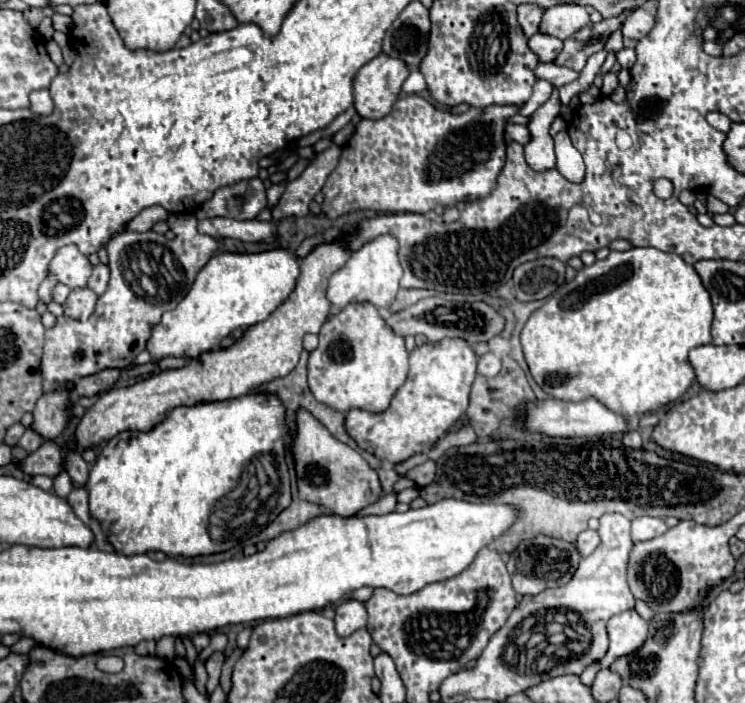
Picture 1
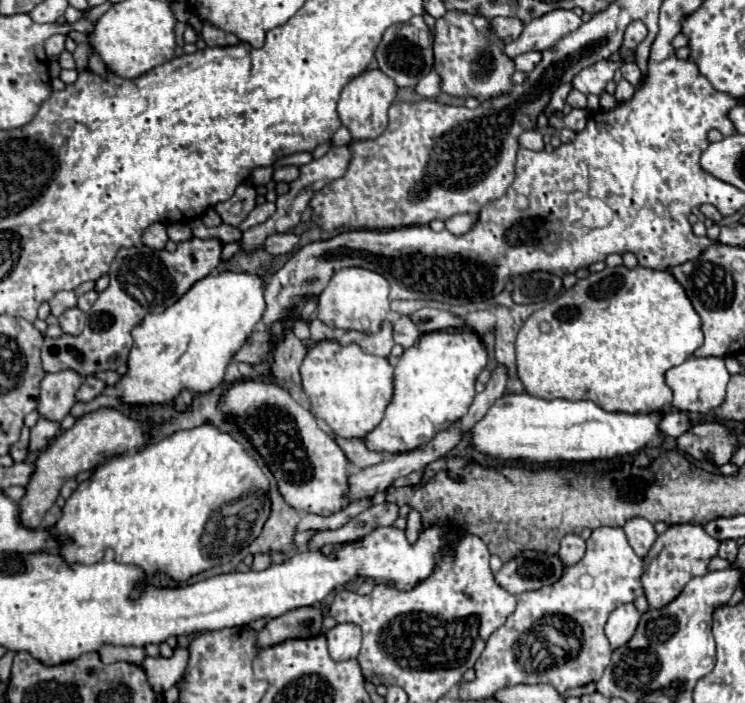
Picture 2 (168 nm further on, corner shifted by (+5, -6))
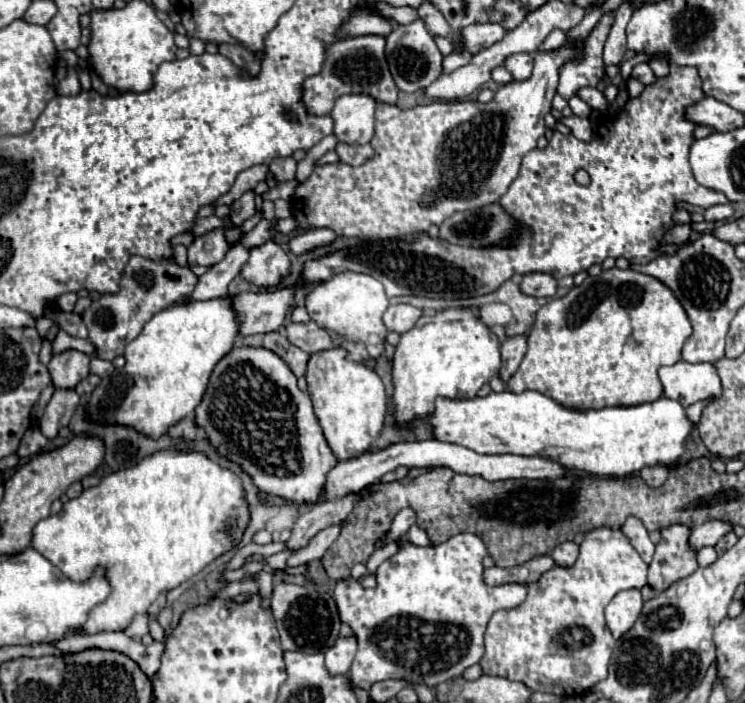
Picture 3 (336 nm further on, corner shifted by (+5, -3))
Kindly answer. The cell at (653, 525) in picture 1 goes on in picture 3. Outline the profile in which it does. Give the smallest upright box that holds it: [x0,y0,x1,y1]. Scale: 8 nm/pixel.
[621,517,655,563]

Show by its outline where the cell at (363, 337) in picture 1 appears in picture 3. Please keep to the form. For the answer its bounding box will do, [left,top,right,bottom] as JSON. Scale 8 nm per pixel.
[305,347,387,461]

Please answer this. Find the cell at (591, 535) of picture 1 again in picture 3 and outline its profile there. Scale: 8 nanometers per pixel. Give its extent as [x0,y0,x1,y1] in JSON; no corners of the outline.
[553,541,579,567]

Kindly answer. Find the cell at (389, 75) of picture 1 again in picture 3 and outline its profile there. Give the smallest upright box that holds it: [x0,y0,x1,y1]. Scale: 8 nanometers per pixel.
[331,93,377,145]

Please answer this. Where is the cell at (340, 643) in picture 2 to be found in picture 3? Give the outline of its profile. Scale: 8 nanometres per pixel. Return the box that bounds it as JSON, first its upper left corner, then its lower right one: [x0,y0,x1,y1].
[325,635,357,675]

